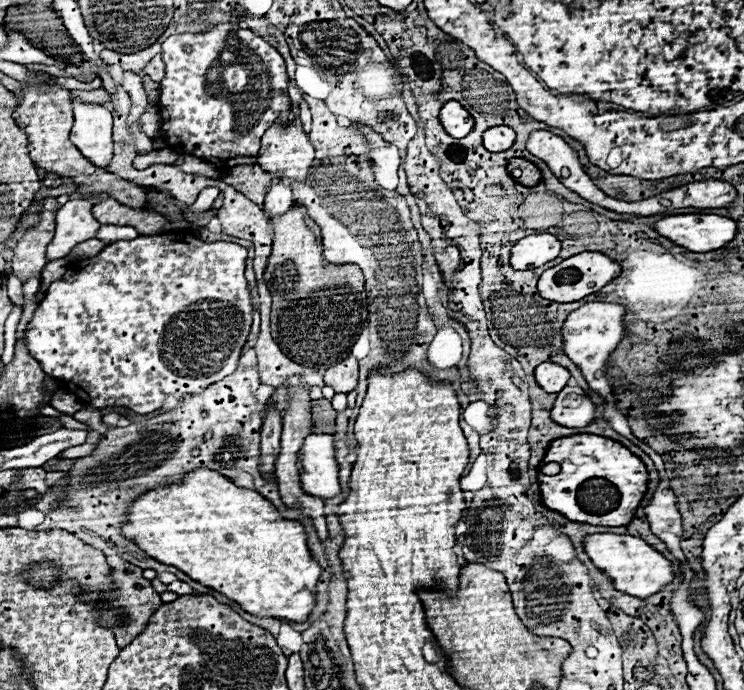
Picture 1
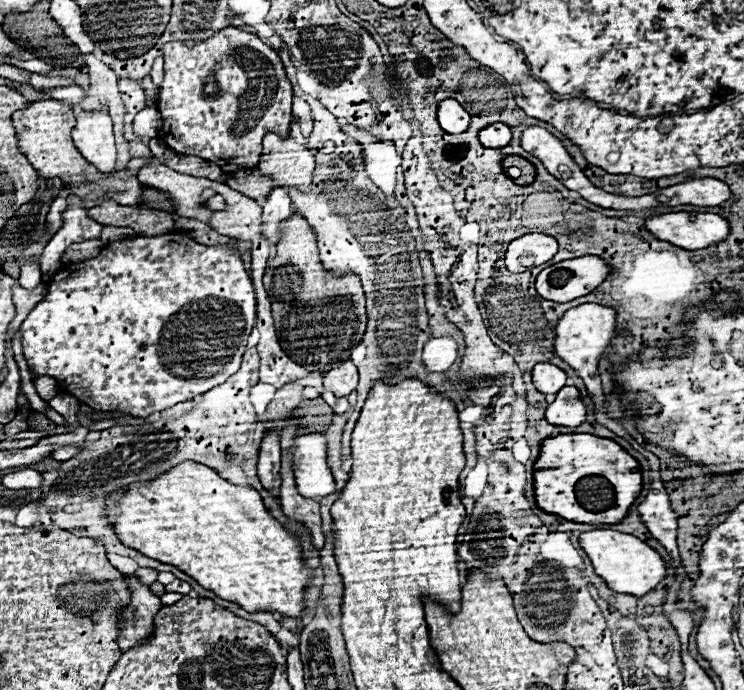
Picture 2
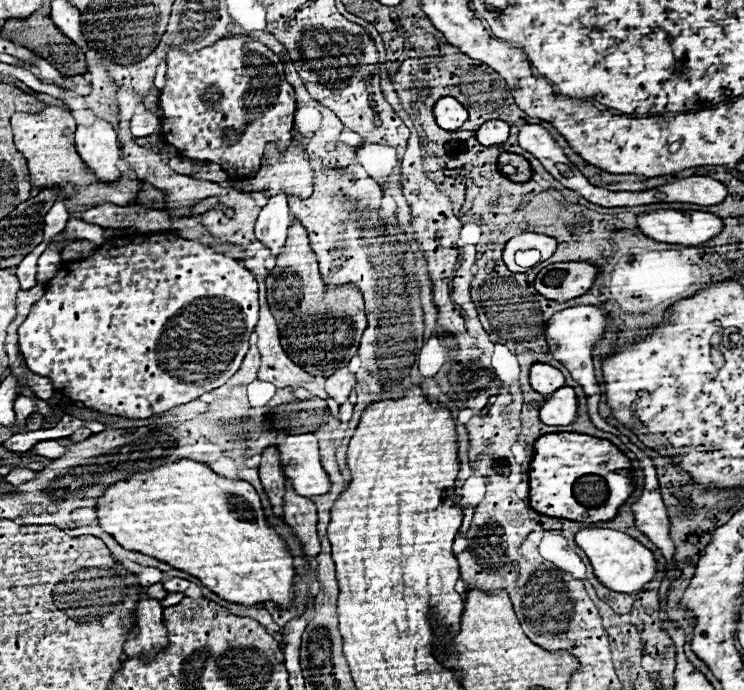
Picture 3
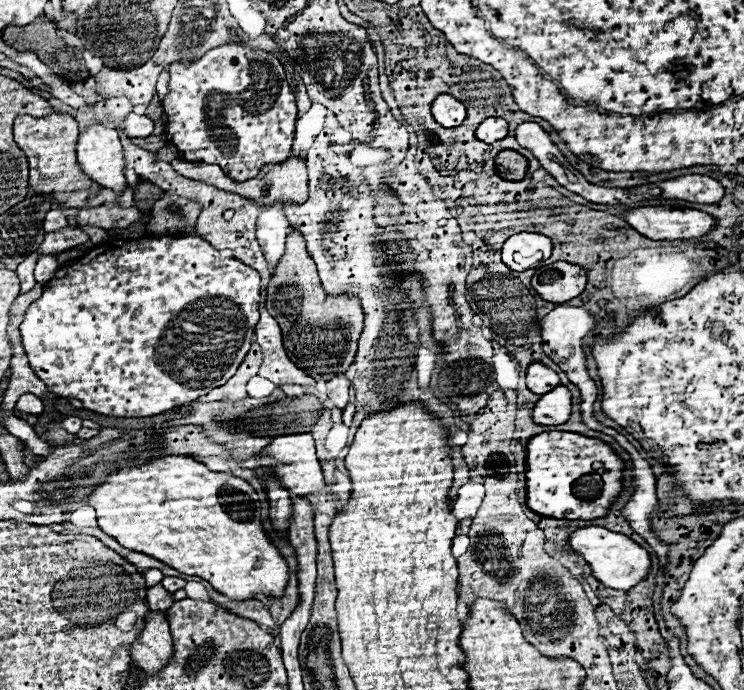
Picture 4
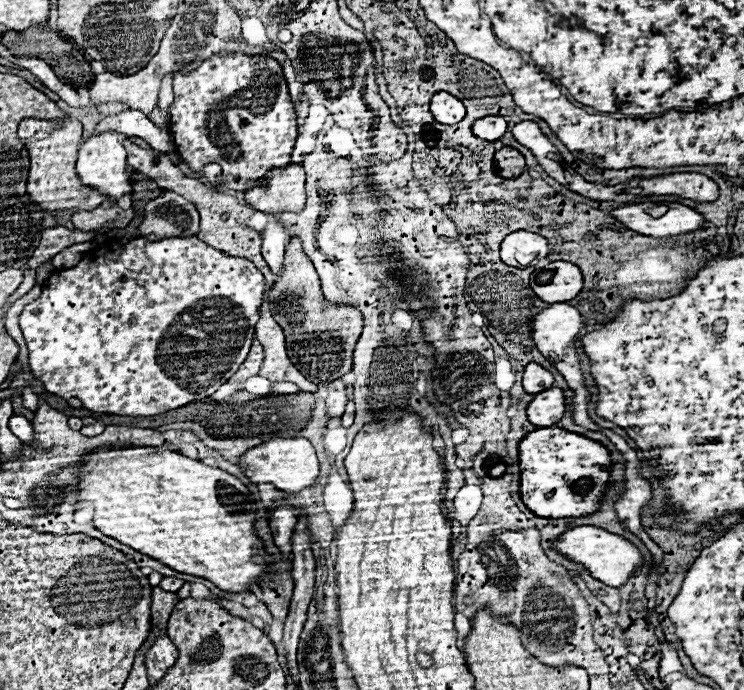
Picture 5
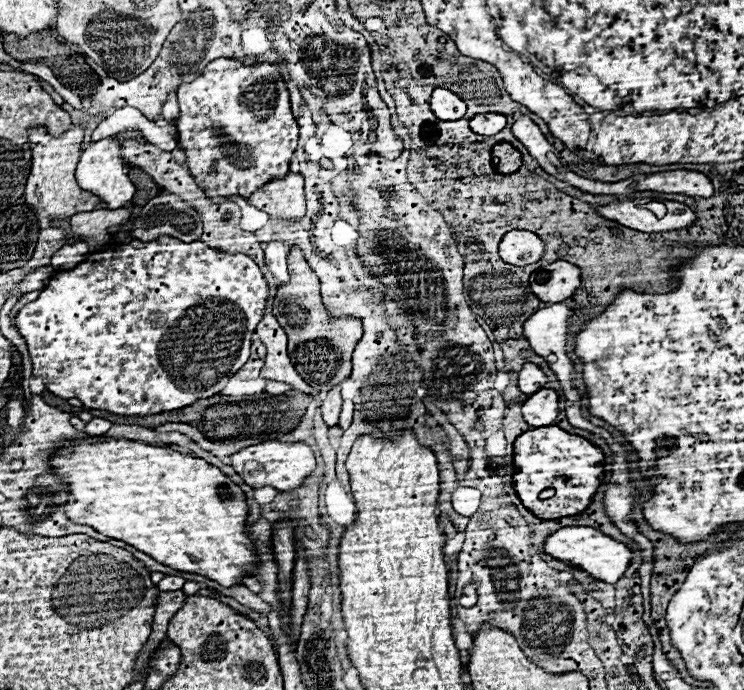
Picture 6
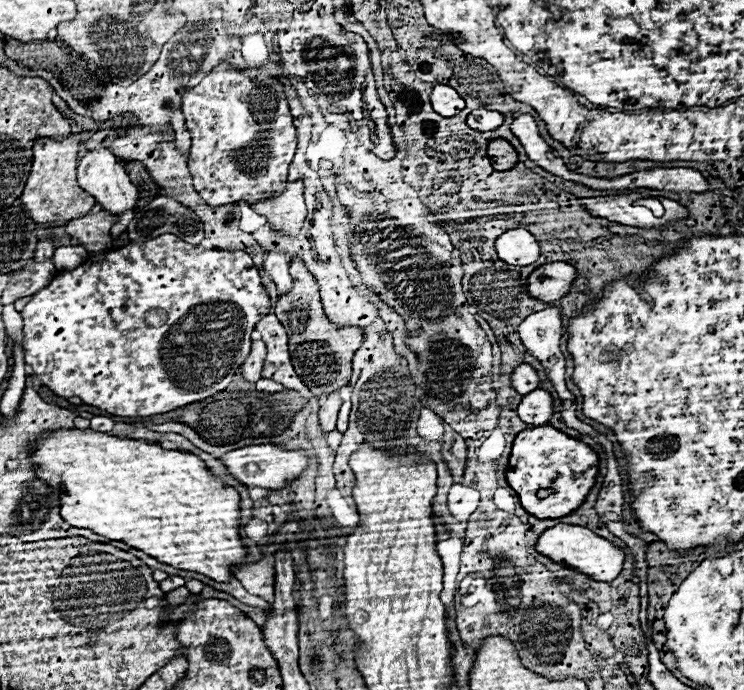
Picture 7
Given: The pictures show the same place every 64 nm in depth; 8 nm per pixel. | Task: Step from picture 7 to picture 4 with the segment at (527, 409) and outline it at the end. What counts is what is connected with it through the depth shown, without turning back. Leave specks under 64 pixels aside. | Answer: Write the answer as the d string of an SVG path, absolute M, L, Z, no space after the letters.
M556 386L552 392L542 394L532 410L534 422L542 426L556 426L568 422L572 414L572 394L566 386Z

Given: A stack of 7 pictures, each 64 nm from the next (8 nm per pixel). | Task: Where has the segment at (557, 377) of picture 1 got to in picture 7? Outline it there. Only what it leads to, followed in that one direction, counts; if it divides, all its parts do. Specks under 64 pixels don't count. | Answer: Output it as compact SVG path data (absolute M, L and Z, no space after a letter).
M520 364L514 372L512 372L512 386L518 394L526 394L526 392L532 392L534 388L540 386L540 376L538 372L530 366L530 364Z

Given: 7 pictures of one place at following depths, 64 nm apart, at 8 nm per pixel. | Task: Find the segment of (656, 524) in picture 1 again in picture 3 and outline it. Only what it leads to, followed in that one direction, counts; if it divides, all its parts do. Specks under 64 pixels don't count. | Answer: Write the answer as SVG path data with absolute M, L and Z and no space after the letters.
M644 490L636 504L632 504L636 526L662 550L666 558L674 554L674 542L670 540L670 516L662 500L660 490Z

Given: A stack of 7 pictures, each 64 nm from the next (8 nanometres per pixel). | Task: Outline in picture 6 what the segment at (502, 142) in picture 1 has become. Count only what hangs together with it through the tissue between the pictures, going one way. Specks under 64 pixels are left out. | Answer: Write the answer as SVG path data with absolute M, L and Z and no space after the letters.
M478 114L470 120L470 128L482 136L494 136L506 128L506 116L502 116L502 114Z

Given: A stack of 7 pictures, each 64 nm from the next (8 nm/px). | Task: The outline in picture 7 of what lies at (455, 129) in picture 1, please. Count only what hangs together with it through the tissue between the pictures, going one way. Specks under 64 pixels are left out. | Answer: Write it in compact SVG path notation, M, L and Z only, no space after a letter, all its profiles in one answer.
M444 84L434 86L430 98L432 98L434 110L436 110L440 116L444 116L444 118L456 116L456 114L460 114L460 112L466 108L466 104L464 104L464 100L460 98L460 94L458 94L454 88L444 86Z

